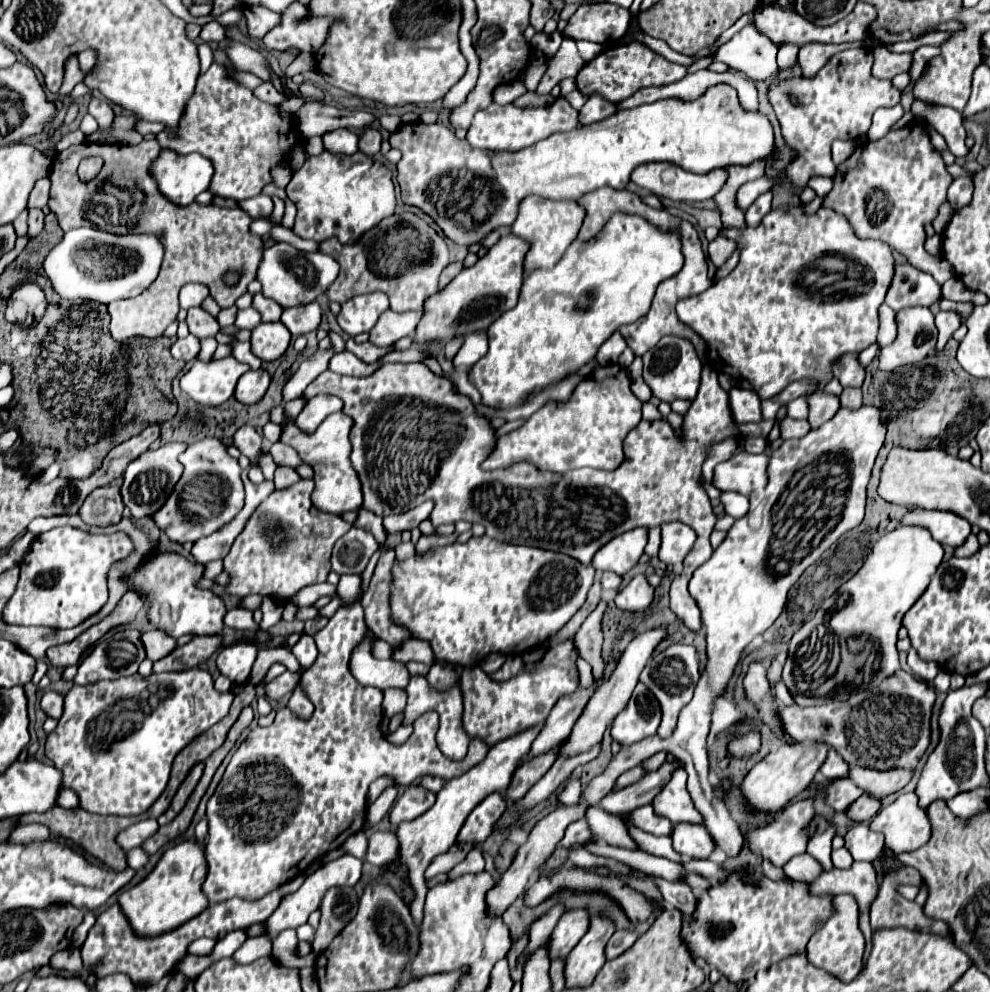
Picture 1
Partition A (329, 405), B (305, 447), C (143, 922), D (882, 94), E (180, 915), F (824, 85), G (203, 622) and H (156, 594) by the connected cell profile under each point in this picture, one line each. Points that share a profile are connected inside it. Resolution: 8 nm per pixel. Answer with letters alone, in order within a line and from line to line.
A
B
C E
D F
G H

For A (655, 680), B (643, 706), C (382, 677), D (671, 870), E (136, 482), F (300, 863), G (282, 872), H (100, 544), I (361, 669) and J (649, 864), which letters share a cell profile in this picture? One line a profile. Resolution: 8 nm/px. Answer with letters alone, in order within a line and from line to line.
A
B
C I
D J
E
F G
H

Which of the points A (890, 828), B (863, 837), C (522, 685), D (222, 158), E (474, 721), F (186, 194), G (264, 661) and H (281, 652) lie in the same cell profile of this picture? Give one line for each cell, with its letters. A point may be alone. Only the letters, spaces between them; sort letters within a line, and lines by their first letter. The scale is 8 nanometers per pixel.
A
B
C E
D
F
G H

